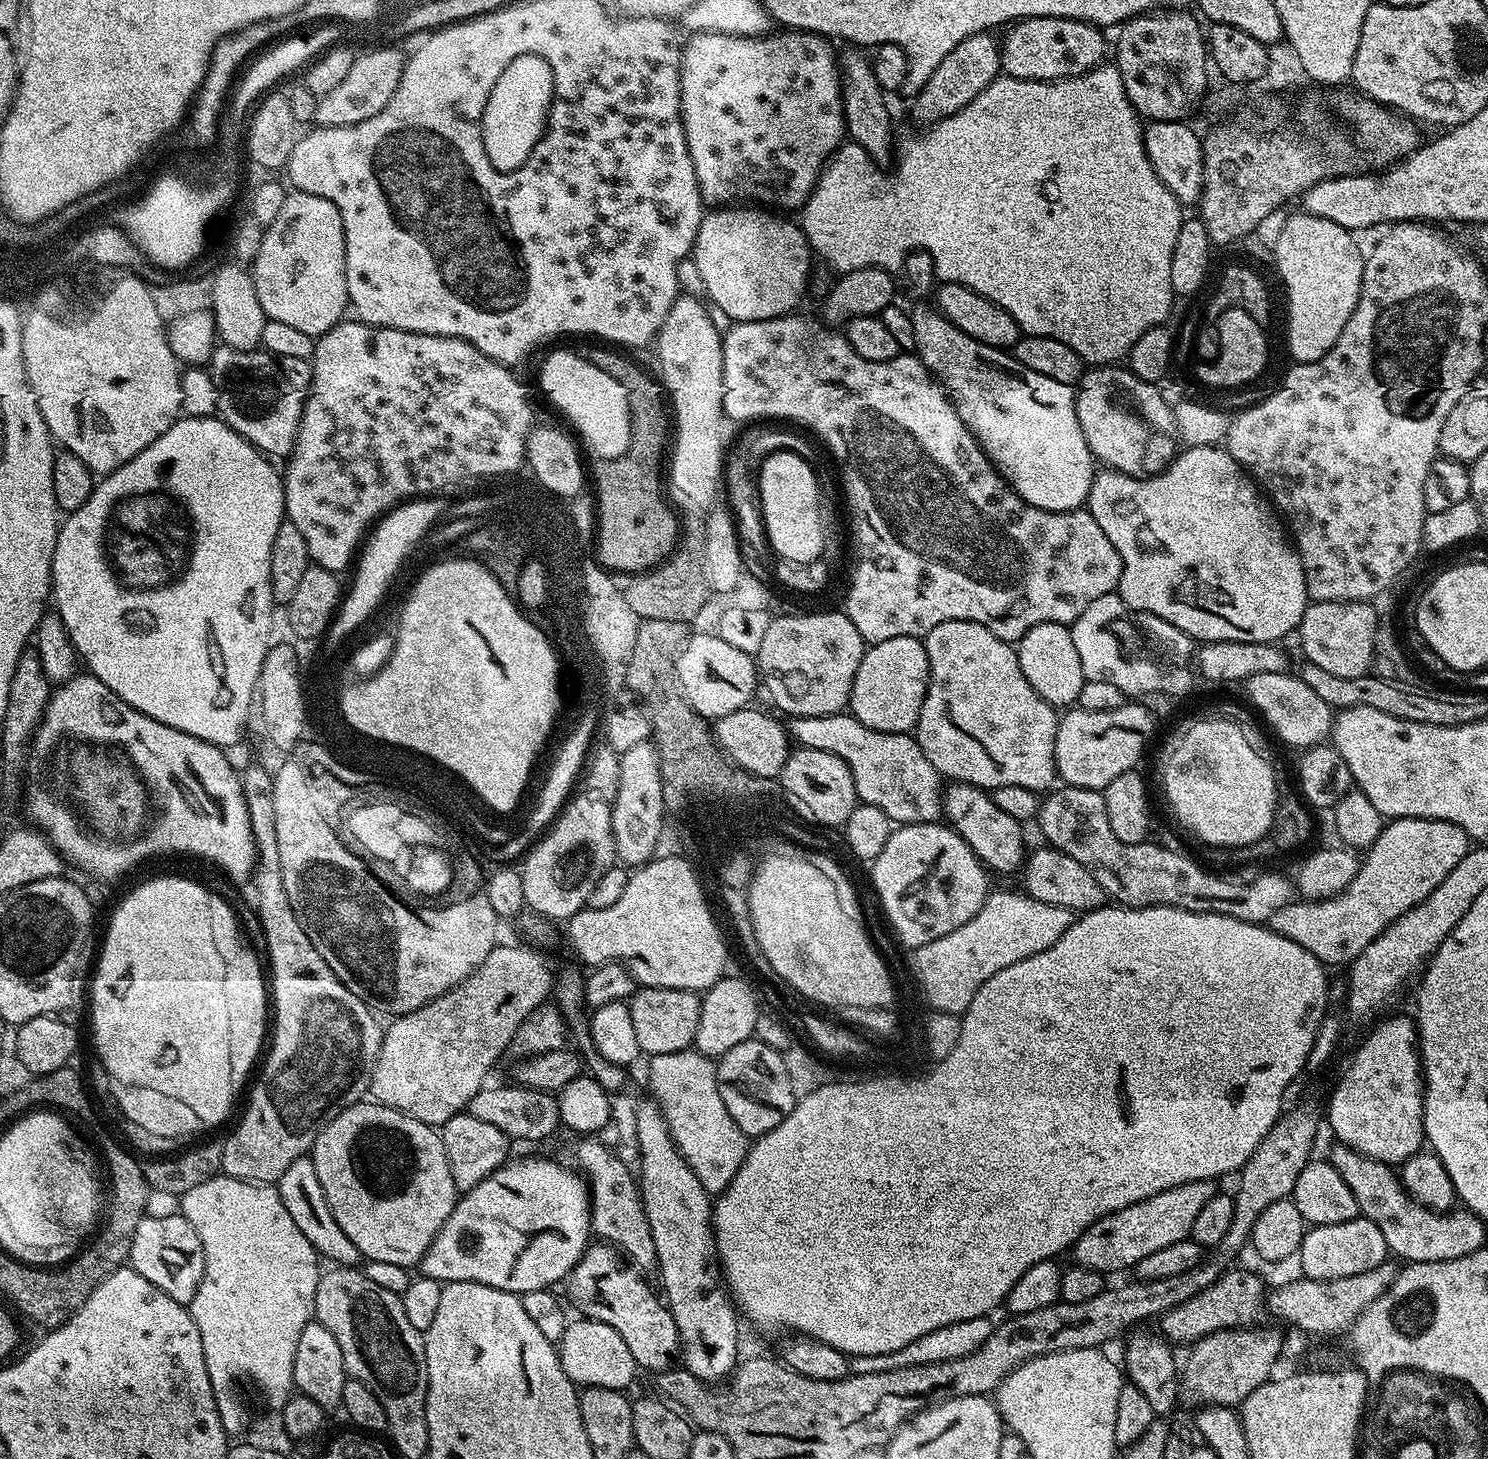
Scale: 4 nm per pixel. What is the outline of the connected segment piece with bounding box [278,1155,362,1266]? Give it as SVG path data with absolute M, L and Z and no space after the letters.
M311 1155L290 1162L290 1167L286 1170L286 1174L282 1174L278 1187L282 1206L286 1206L290 1218L294 1218L298 1230L302 1230L302 1234L306 1234L308 1241L316 1247L317 1253L325 1261L332 1260L328 1262L336 1266L356 1266L361 1263L362 1257L358 1246L354 1246L354 1242L350 1242L350 1238L346 1238L346 1234L342 1234L342 1226L338 1226L338 1222L334 1222L330 1202L326 1202L326 1194L322 1194L322 1186L318 1182L318 1173L314 1171Z

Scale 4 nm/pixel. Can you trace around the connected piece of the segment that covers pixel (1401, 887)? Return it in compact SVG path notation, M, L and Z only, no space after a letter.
M1402 816L1392 818L1381 827L1376 840L1371 841L1372 849L1368 857L1363 857L1360 869L1356 871L1356 877L1349 882L1342 891L1329 900L1306 900L1293 902L1282 906L1282 910L1274 910L1270 914L1267 927L1276 932L1282 938L1290 938L1290 942L1298 942L1314 958L1318 958L1321 964L1351 965L1402 914L1406 914L1414 906L1418 906L1434 891L1438 882L1462 862L1462 858L1470 851L1470 838L1456 824L1449 820L1423 820L1417 816Z

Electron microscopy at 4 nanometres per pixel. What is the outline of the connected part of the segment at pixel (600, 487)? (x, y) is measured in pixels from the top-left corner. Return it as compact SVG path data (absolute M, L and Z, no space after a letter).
M600 346L604 348L592 348L590 350L587 349L586 355L588 357L588 361L592 363L594 366L598 366L598 370L606 370L606 374L610 374L610 378L614 378L614 382L618 382L622 386L622 390L626 390L628 392L628 405L630 406L630 422L632 423L632 441L630 442L630 446L627 450L623 452L618 458L614 458L613 460L600 460L597 463L597 468L593 470L591 469L590 476L596 479L596 504L594 503L594 516L598 521L598 527L594 532L594 552L598 557L599 563L603 565L605 569L611 570L616 574L631 574L634 572L647 572L656 567L657 564L664 563L665 560L668 559L669 556L672 555L674 549L678 544L678 516L676 520L677 513L674 511L673 505L669 503L666 499L666 488L662 483L660 485L660 463L665 463L666 460L666 450L664 454L664 447L666 449L670 444L670 408L666 403L665 393L662 391L661 385L657 383L655 380L652 381L650 377L647 376L646 373L643 372L642 369L639 368L638 365L635 364L632 360L627 360L626 357L623 356L625 353L620 350L613 350L608 346Z

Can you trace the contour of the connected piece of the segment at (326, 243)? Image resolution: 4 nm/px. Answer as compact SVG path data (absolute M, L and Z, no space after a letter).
M289 191L278 218L264 228L262 246L250 265L250 275L267 319L294 326L314 338L341 323L350 305L344 227L338 206L314 194Z

